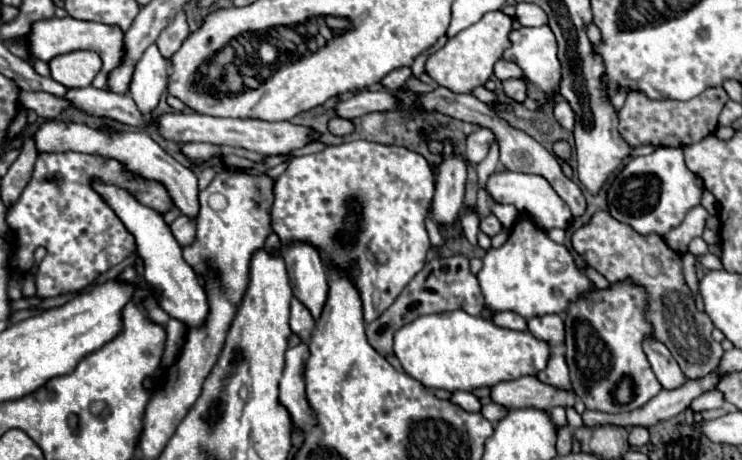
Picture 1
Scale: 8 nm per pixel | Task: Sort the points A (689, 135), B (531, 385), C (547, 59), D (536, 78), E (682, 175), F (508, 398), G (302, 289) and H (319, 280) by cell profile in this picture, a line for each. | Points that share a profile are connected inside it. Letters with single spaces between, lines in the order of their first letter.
A
B F
C D
E
G H

